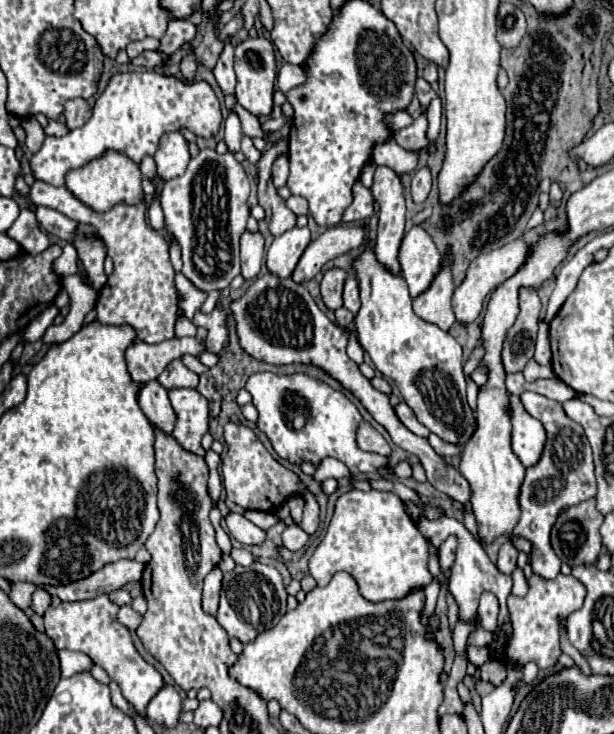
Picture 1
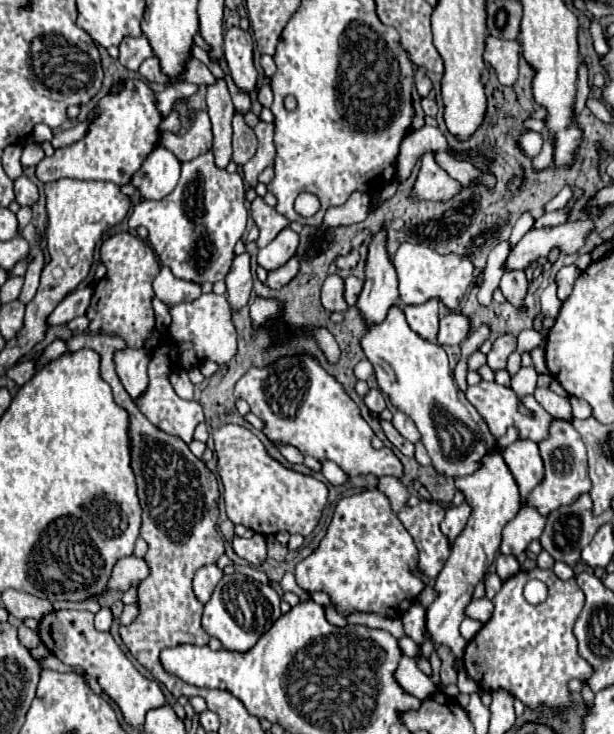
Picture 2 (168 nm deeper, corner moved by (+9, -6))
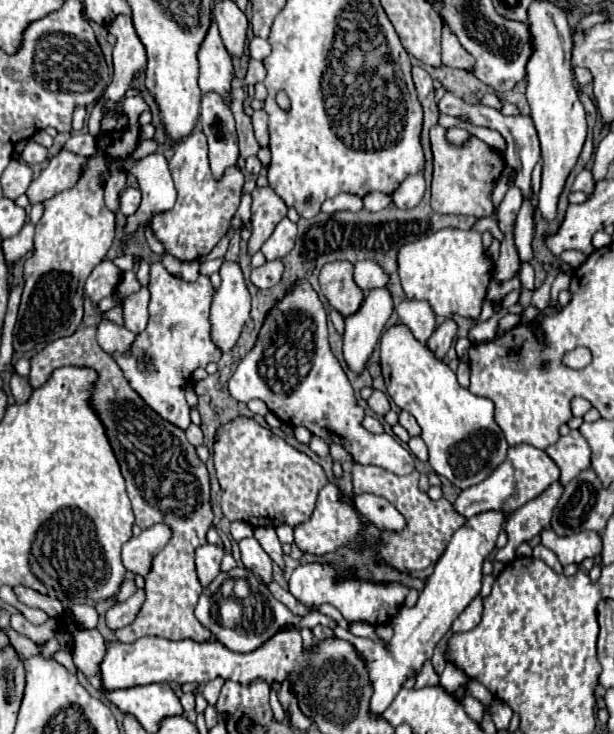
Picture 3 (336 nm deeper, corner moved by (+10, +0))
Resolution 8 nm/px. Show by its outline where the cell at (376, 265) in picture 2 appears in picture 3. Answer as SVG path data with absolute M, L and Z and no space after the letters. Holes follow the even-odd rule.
M376 288L366 294L360 310L348 316L344 332L344 360L354 374L362 374L392 310L388 288Z

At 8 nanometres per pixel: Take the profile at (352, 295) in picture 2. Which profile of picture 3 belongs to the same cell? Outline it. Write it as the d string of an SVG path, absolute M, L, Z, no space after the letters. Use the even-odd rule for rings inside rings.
M362 260L354 264L356 272L354 272L354 280L356 284L366 292L366 290L374 290L374 288L384 288L390 282L390 276L380 268L380 264L376 264L374 260Z

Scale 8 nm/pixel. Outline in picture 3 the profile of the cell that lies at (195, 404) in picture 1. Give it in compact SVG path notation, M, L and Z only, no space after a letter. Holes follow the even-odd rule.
M162 262L150 264L150 304L148 324L136 334L128 354L114 352L112 358L124 372L128 384L142 396L142 400L170 424L186 430L190 424L190 408L184 398L184 384L192 378L196 368L208 362L218 362L222 352L210 340L210 302L214 288L210 278L200 276L196 282L186 282L170 274Z

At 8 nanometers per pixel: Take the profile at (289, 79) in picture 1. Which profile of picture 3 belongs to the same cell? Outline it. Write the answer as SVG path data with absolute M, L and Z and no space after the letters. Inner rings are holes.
M254 36L248 44L248 50L250 50L250 56L256 58L256 60L264 60L268 54L270 54L270 44L264 40L264 38L258 38Z

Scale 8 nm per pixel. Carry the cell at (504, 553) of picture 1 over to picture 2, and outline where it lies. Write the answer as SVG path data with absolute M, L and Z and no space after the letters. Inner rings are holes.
M521 508L519 514L503 528L503 540L499 552L519 556L521 552L525 552L531 540L537 540L541 536L543 526L545 518L537 510Z

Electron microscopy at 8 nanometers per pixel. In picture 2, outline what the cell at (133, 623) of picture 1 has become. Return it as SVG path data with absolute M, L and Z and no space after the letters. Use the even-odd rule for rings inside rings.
M101 608L97 614L95 614L95 628L97 630L109 630L113 624L113 614L109 608Z

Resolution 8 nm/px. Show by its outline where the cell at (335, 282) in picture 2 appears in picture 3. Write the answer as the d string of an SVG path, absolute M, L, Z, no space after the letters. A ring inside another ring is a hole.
M336 260L320 270L320 288L328 304L342 316L352 316L364 302L364 290L354 282L354 264Z

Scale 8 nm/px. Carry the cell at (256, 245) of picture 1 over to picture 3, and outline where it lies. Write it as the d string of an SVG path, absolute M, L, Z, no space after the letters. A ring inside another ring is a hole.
M224 262L220 276L222 284L214 292L210 308L212 340L222 352L230 352L250 316L250 292L236 262Z

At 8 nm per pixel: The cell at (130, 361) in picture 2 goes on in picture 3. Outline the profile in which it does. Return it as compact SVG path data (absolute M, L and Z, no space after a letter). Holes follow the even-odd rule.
M100 318L96 324L96 340L106 352L128 352L136 334L130 332L126 326L118 326L108 318Z

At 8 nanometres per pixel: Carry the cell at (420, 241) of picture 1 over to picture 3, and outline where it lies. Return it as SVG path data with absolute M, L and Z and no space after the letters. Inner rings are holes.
M442 228L440 232L406 244L398 252L398 274L402 288L412 300L426 300L434 314L478 318L486 288L494 276L494 262L482 246L482 236L476 230Z

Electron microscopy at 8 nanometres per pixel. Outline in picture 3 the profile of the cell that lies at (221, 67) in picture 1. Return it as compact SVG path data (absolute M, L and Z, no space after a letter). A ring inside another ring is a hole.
M218 94L202 96L202 132L208 138L210 168L220 180L224 172L238 162L238 136L234 128L234 116L226 102Z

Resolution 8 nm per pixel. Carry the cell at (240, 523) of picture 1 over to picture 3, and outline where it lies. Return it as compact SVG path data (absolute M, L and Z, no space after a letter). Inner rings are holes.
M256 538L240 540L240 552L242 552L244 566L250 568L254 576L264 580L264 584L270 584L272 582L272 560L264 552L264 548L258 544L258 540Z

